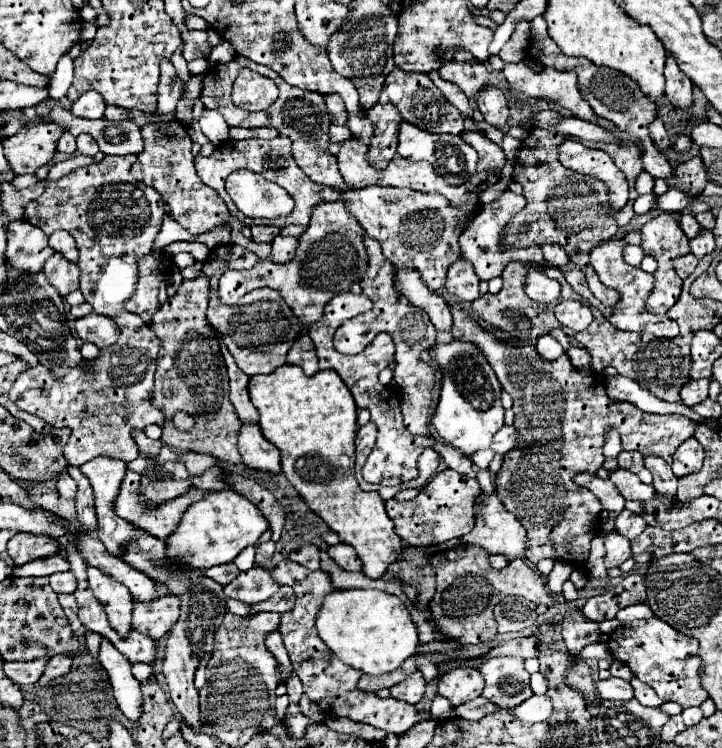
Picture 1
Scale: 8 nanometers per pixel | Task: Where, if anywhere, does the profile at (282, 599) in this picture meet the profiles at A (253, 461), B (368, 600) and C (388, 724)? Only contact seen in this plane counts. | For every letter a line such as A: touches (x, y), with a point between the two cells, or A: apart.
A: apart
B: apart
C: touches (294, 596)

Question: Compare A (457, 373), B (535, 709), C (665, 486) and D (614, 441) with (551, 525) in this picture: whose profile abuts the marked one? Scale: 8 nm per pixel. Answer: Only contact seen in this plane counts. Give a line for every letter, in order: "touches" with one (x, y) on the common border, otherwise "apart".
A: touches (484, 358)
B: apart
C: touches (659, 456)
D: touches (605, 439)

